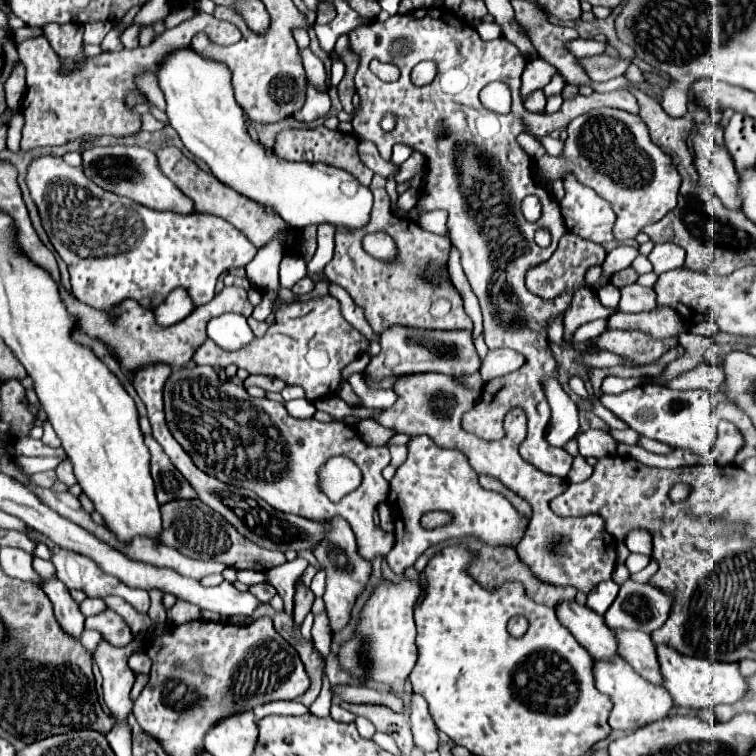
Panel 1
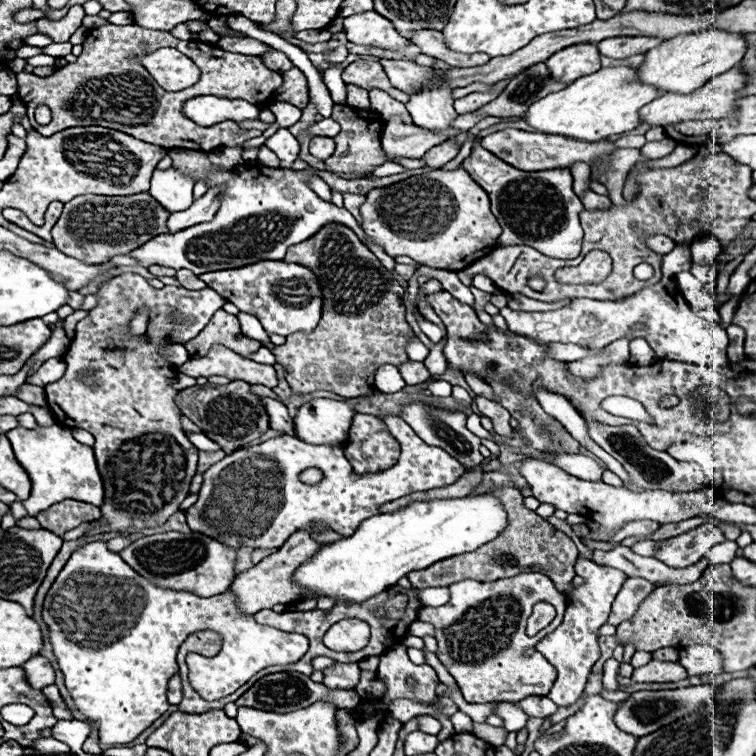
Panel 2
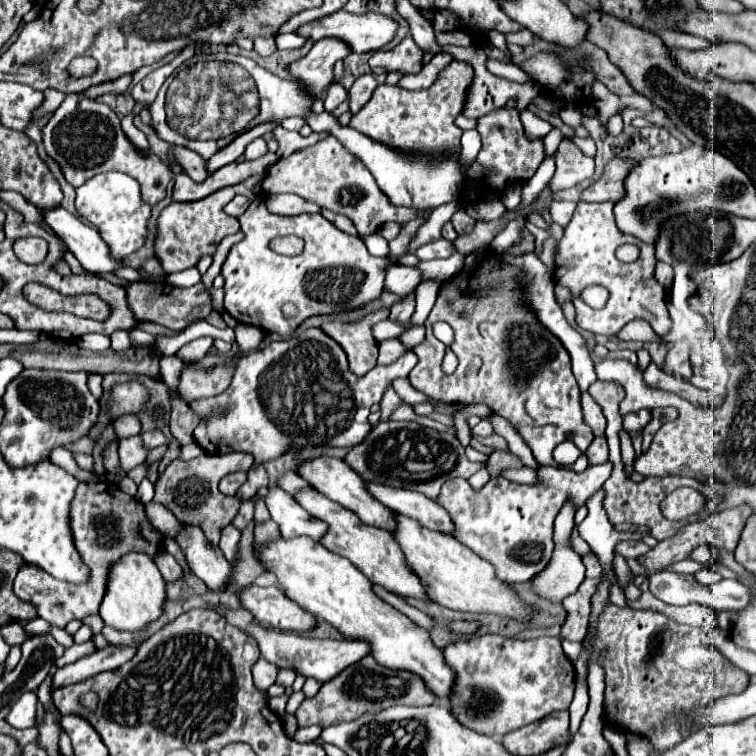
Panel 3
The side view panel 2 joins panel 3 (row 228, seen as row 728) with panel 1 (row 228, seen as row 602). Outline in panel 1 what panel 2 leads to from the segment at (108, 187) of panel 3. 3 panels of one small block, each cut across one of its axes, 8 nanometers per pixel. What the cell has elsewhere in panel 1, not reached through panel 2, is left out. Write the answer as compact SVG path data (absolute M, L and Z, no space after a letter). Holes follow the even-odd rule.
M38 156L28 164L26 184L30 196L40 212L42 226L66 262L72 276L74 296L98 310L110 310L124 298L134 298L144 308L154 310L174 288L186 288L198 306L214 298L216 278L220 276L220 258L234 258L238 254L256 254L256 246L232 224L212 214L178 214L178 212L158 212L142 206L130 198L108 192L86 178L82 168L68 166L62 158Z

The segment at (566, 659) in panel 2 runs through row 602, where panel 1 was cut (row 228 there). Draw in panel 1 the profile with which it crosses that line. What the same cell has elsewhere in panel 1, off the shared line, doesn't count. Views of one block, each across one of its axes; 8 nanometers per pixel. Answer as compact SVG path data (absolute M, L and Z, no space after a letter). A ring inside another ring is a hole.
M568 172L562 180L566 188L566 196L562 198L562 216L568 232L596 244L612 242L614 212L610 204L600 200L600 196L596 196L590 188L582 186L572 172Z

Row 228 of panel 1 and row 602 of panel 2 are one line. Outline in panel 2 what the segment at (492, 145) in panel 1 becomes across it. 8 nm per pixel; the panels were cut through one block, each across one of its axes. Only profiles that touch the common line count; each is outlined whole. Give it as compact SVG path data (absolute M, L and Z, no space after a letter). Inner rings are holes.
M522 572L494 582L460 580L450 586L450 602L438 608L426 606L420 612L420 620L434 624L438 658L456 678L466 702L486 704L494 700L516 702L528 694L548 694L556 680L556 668L540 652L526 656L524 650L534 648L546 634L556 630L564 612L566 598L556 592L546 574ZM536 602L550 602L558 610L558 616L536 636L526 636L526 620Z

